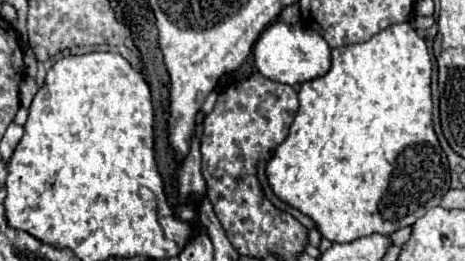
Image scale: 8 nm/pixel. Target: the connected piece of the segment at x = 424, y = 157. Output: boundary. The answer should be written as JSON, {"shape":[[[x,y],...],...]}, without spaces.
{"shape":[[[405,22],[359,46],[333,48],[329,72],[301,84],[299,112],[289,136],[267,164],[265,174],[275,196],[313,218],[321,236],[339,244],[369,234],[393,234],[437,206],[449,190],[449,168],[431,122],[431,68],[425,40]]]}

